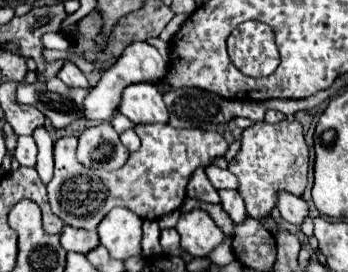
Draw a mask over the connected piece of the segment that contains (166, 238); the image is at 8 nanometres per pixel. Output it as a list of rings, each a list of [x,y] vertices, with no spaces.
[[[167,228],[167,230],[161,230],[161,246],[163,246],[163,252],[165,254],[175,254],[175,256],[181,256],[181,246],[179,246],[179,234],[175,228]]]

